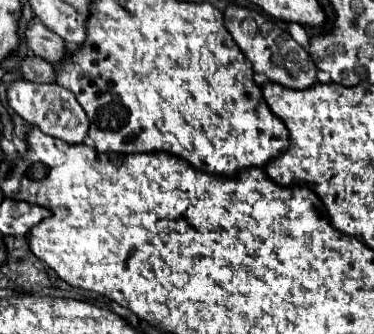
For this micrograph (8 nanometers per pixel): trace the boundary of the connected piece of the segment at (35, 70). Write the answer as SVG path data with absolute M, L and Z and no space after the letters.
M27 57L21 63L21 69L23 69L23 75L25 75L27 81L33 81L33 83L55 83L53 65L43 61L41 57Z

